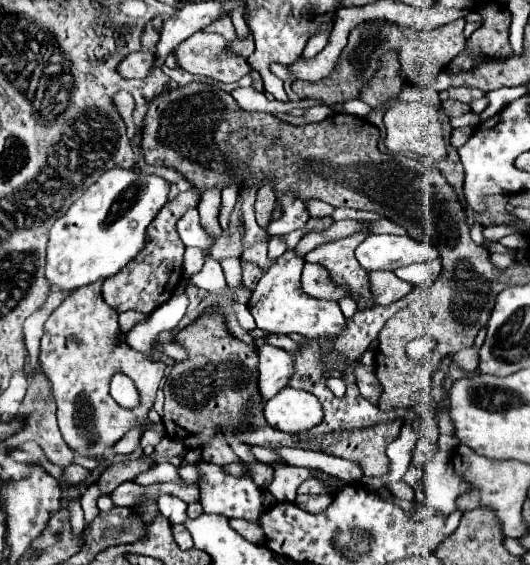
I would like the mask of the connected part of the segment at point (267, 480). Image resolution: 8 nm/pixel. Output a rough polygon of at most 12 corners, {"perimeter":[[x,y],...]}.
{"perimeter":[[262,462],[250,464],[254,482],[268,488],[274,480],[274,468]]}

